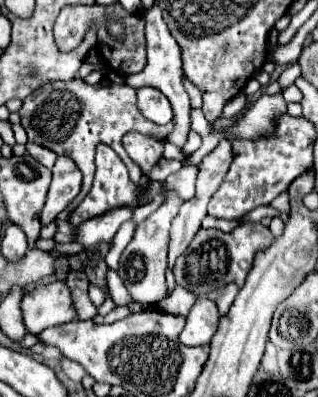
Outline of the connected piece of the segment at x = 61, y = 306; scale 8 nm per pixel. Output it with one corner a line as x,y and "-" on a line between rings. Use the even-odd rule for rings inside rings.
65,281
39,285
25,293
21,301
23,323
31,335
39,335
47,327
55,327
75,319
71,293

